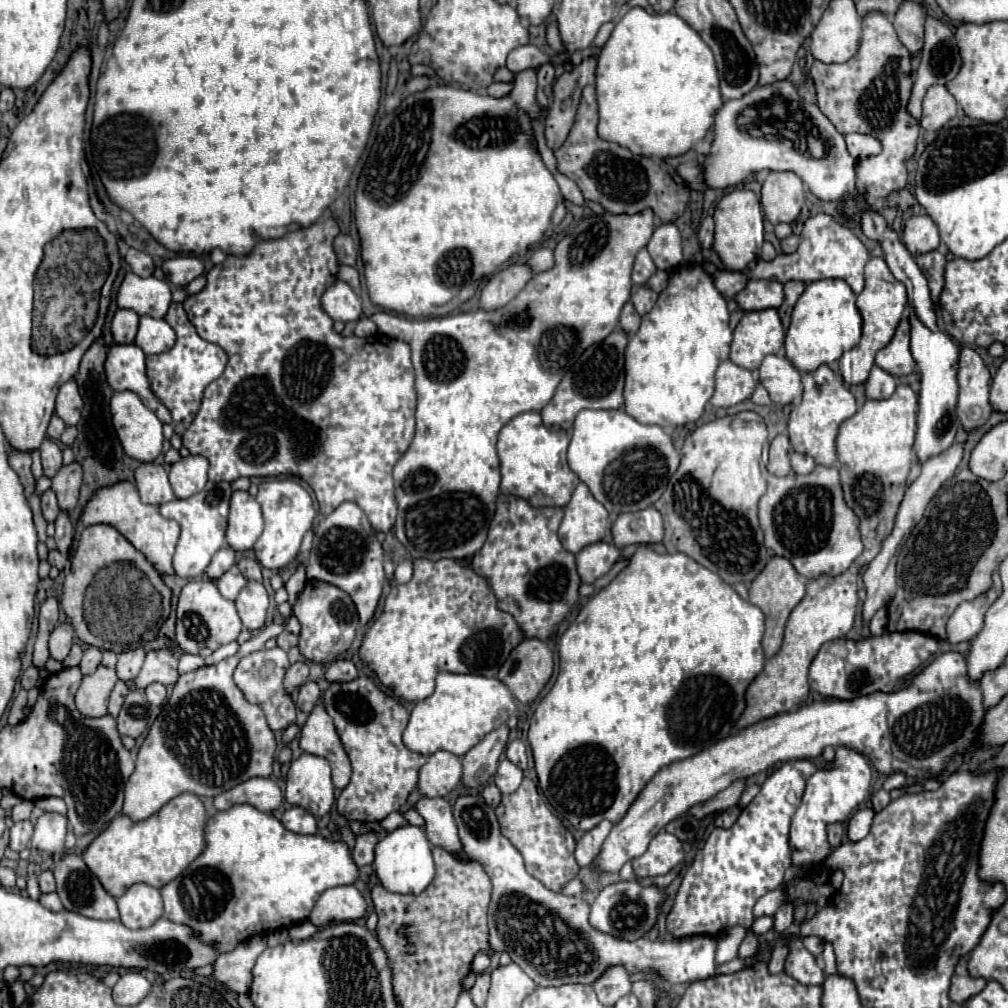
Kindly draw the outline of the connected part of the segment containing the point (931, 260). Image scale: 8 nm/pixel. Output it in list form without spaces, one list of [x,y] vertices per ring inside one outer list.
[[[929,251],[925,255],[919,255],[915,261],[917,261],[921,271],[923,271],[923,265],[927,265],[925,267],[925,279],[929,281],[929,291],[931,291],[933,305],[935,305],[935,309],[939,309],[939,295],[941,295],[943,283],[945,283],[947,257],[941,251]]]

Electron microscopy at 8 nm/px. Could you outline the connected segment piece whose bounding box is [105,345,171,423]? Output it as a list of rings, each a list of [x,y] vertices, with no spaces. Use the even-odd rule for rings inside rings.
[[[113,345],[107,353],[105,361],[107,381],[115,391],[133,391],[141,397],[141,401],[157,413],[161,423],[171,423],[169,409],[157,401],[149,387],[149,379],[145,373],[145,353],[137,345]]]

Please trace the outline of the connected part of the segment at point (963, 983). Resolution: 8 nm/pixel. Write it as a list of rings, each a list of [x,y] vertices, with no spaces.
[[[961,959],[957,969],[955,969],[955,975],[951,979],[949,997],[955,1003],[963,1005],[967,999],[977,995],[985,985],[987,985],[987,979],[973,979],[973,977],[969,977],[969,973],[967,973],[967,959]]]

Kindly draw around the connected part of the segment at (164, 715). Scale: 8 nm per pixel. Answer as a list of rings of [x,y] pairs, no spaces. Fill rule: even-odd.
[[[247,641],[237,655],[227,657],[213,667],[201,667],[197,671],[191,671],[179,677],[171,697],[163,705],[159,717],[149,729],[149,735],[139,747],[135,771],[125,785],[123,815],[127,815],[133,821],[143,821],[155,815],[167,801],[171,801],[181,793],[193,793],[197,797],[215,797],[235,787],[237,783],[243,783],[245,779],[271,775],[271,765],[273,765],[275,747],[277,747],[275,735],[269,729],[261,707],[249,703],[239,691],[239,687],[233,683],[233,671],[239,659],[255,649],[259,647],[253,641]]]

